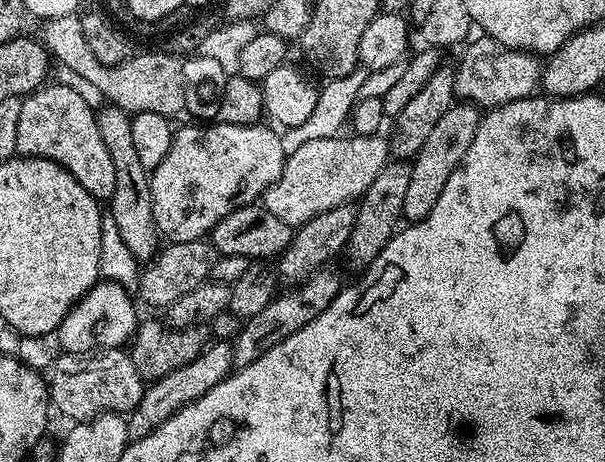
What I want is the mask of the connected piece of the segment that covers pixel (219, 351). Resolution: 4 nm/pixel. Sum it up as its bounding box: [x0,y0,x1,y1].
[127,340,235,440]

